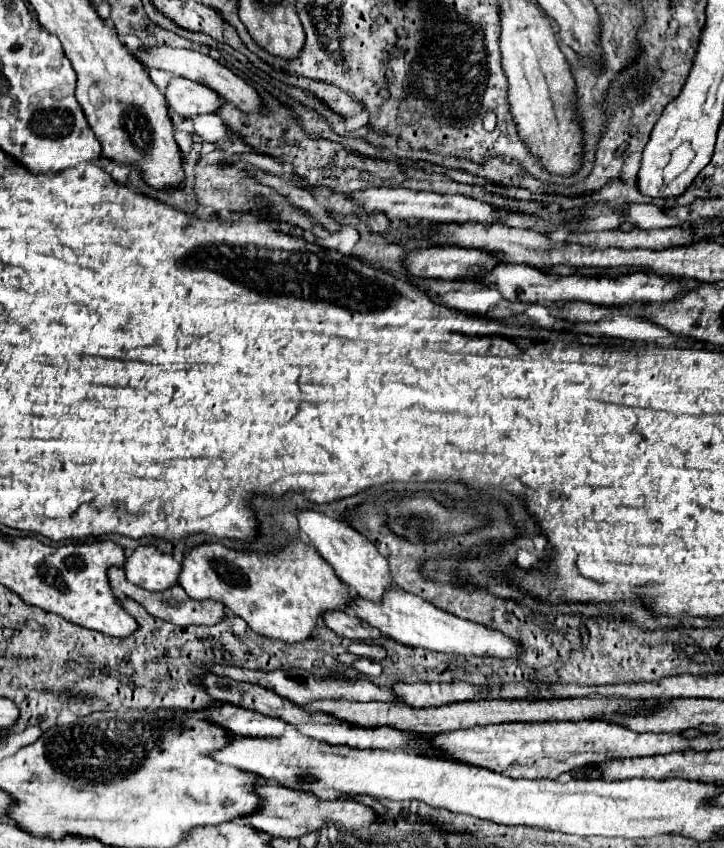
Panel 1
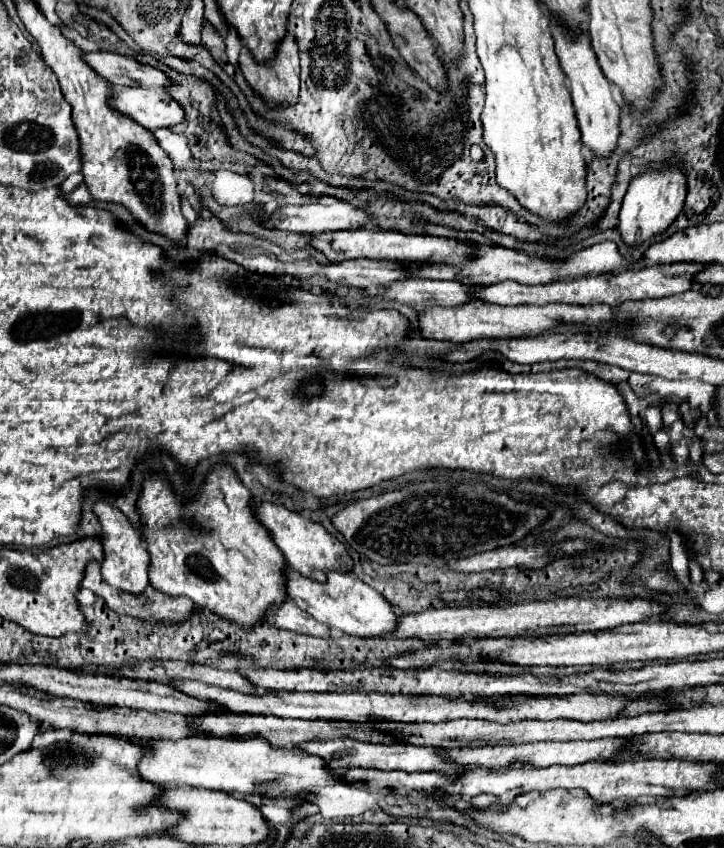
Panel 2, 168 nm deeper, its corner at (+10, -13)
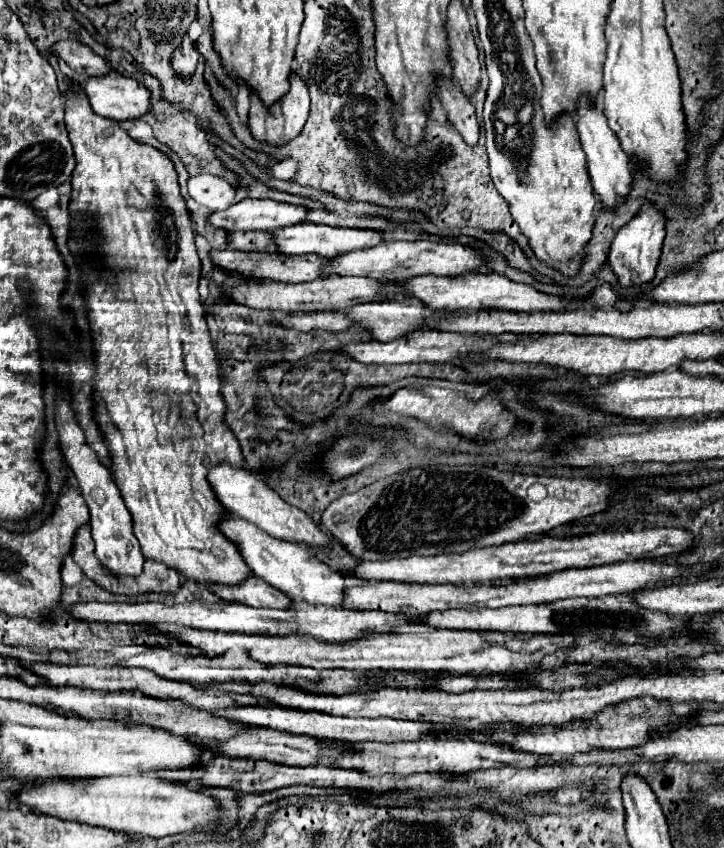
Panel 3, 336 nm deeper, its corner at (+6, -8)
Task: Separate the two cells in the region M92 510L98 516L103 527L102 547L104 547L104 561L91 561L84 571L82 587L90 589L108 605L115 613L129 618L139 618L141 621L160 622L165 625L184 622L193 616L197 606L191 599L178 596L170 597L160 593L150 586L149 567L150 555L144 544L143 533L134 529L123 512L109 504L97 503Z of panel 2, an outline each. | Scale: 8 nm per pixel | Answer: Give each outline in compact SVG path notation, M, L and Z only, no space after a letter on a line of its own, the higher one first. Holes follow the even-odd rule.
M97 503L92 510L98 516L103 527L104 561L100 563L103 580L119 591L131 594L143 593L144 589L150 586L149 567L151 565L143 533L134 529L123 512L109 504Z
M91 561L91 564L87 565L87 569L84 571L82 587L93 591L97 595L96 597L102 599L109 609L115 611L115 613L129 618L139 618L141 621L160 622L165 625L180 623L190 619L193 616L194 608L197 607L187 597L170 597L170 595L160 593L153 586L148 586L147 589L144 589L143 593L139 594L131 594L114 589L114 587L111 587L111 585L103 580L101 565L97 561Z

